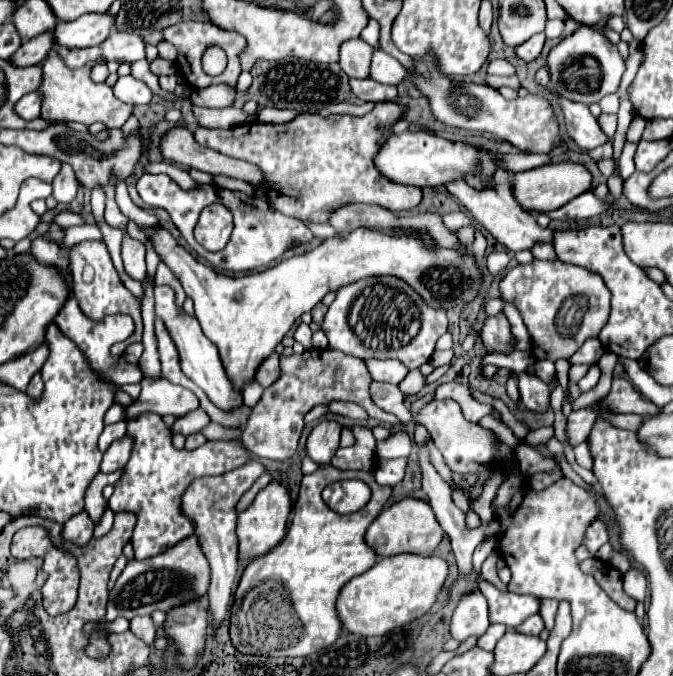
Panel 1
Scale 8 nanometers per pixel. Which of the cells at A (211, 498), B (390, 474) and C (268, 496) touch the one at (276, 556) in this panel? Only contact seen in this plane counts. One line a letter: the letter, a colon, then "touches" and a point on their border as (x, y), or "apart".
A: touches (229, 604)
B: touches (382, 484)
C: touches (271, 548)

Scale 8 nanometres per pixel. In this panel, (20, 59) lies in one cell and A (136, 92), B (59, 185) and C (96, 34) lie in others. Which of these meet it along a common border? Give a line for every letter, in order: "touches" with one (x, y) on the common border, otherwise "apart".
A: apart
B: apart
C: touches (52, 39)

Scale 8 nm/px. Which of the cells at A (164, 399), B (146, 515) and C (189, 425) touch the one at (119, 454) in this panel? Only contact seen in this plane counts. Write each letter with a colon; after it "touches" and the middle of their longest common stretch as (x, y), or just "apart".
A: apart
B: touches (131, 450)
C: apart

